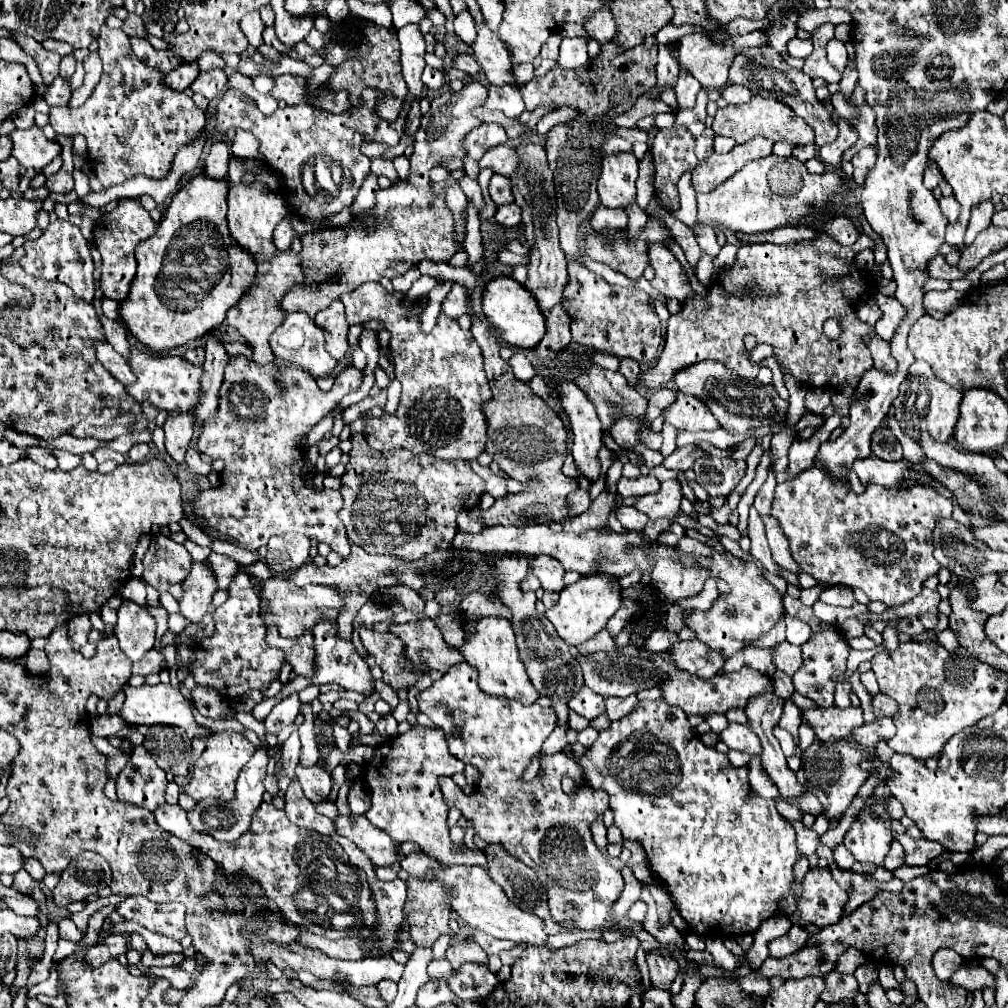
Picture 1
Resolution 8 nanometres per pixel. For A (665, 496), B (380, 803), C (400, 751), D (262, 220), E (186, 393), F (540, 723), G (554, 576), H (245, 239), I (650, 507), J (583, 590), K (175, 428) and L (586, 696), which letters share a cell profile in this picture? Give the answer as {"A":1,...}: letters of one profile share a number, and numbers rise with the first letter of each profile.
{"A":1,"B":2,"C":2,"D":3,"E":4,"F":5,"G":6,"H":3,"I":1,"J":7,"K":8,"L":9}

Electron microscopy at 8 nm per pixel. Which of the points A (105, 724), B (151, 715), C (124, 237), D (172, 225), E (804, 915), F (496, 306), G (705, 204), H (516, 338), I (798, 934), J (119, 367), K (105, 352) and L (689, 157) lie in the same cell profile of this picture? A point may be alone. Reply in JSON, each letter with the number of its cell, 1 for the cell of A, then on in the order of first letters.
{"A":1,"B":2,"C":3,"D":4,"E":5,"F":6,"G":7,"H":6,"I":8,"J":9,"K":9,"L":10}

